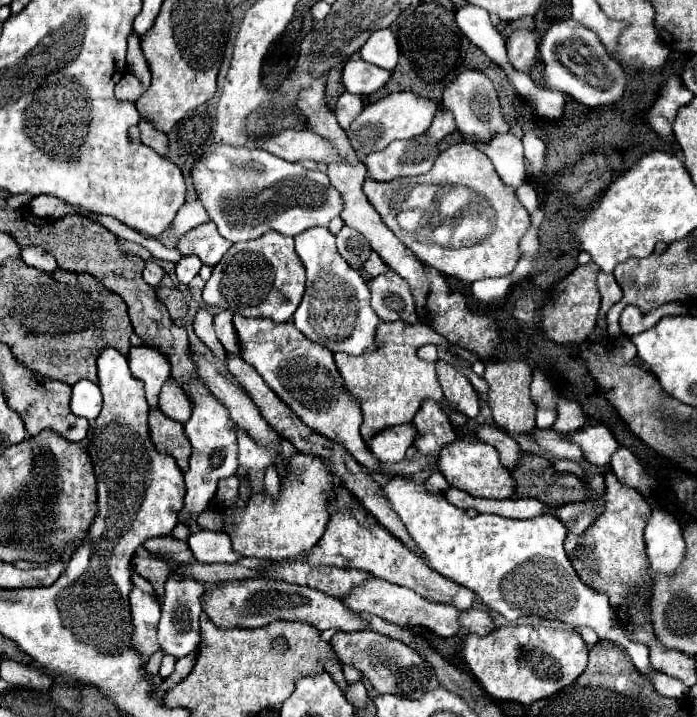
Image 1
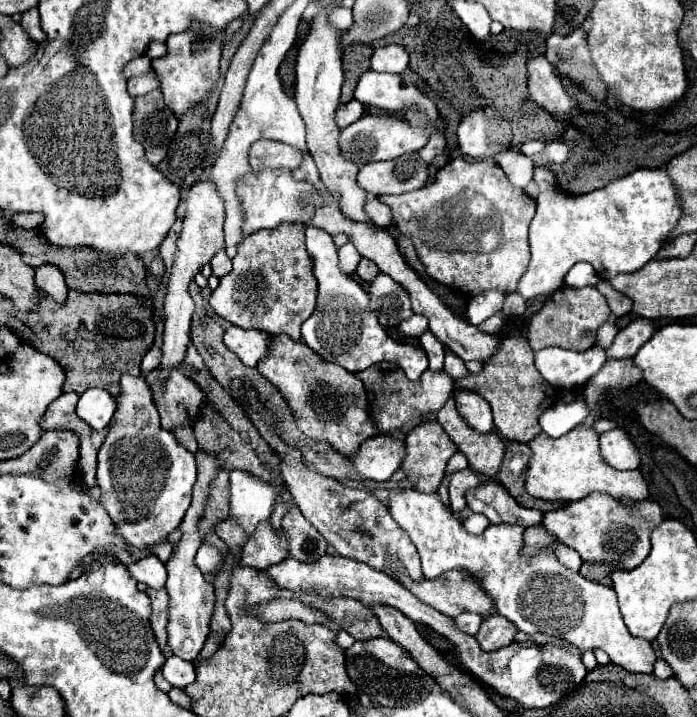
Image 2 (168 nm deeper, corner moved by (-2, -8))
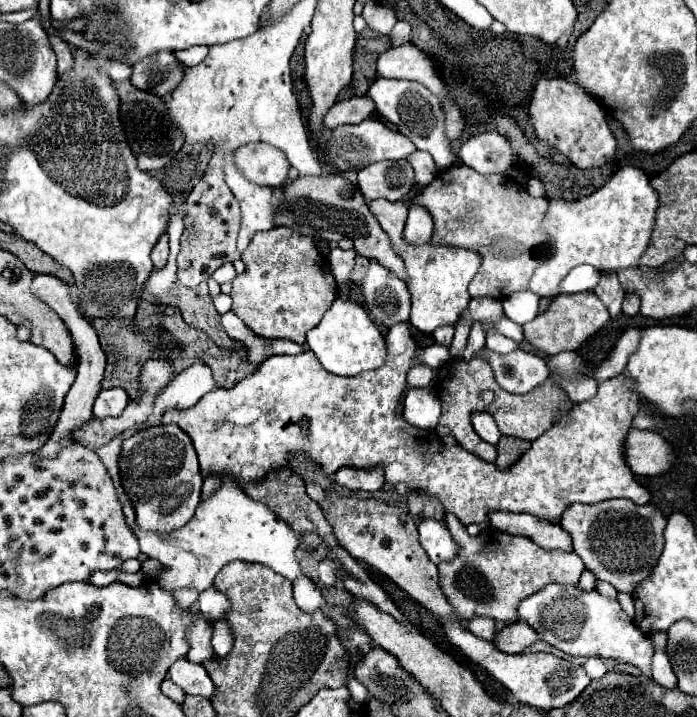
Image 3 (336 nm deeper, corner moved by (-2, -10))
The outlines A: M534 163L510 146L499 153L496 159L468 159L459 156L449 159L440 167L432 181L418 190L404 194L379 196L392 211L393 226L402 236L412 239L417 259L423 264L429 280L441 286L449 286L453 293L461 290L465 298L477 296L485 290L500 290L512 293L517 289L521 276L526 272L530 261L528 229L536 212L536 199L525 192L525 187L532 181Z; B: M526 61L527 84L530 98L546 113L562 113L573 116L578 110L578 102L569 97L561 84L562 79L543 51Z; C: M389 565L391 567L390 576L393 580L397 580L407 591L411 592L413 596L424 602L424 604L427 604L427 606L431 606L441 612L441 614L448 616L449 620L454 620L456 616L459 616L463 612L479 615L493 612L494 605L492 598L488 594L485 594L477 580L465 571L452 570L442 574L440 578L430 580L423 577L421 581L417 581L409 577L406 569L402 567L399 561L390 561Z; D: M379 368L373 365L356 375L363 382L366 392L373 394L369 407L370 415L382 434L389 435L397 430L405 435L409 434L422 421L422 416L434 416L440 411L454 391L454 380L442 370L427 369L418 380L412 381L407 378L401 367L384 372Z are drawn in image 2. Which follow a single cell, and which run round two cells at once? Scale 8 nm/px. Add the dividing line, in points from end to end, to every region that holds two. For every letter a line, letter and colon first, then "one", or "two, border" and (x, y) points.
A: two, border (494, 159), (493, 161), (504, 172), (506, 178), (513, 185), (523, 189)
B: one
C: one
D: one

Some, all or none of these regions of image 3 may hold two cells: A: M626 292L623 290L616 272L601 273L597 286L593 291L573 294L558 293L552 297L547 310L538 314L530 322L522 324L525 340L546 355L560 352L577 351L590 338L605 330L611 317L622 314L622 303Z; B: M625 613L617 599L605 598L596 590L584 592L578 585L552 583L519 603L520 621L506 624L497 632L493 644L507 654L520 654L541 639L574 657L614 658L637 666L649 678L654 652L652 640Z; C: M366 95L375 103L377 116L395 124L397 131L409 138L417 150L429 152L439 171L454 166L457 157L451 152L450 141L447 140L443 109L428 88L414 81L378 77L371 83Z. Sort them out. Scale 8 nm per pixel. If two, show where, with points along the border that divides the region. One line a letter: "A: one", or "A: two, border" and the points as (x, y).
A: two, border (594, 291), (606, 307), (610, 317)
B: two, border (520, 621), (526, 621), (540, 638)
C: one

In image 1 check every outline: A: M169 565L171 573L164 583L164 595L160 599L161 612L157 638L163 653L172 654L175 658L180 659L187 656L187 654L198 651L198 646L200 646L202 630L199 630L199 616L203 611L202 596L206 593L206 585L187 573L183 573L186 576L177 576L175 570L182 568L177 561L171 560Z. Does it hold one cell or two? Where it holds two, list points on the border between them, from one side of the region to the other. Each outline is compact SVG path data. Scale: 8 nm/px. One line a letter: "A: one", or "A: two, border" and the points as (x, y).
A: one

